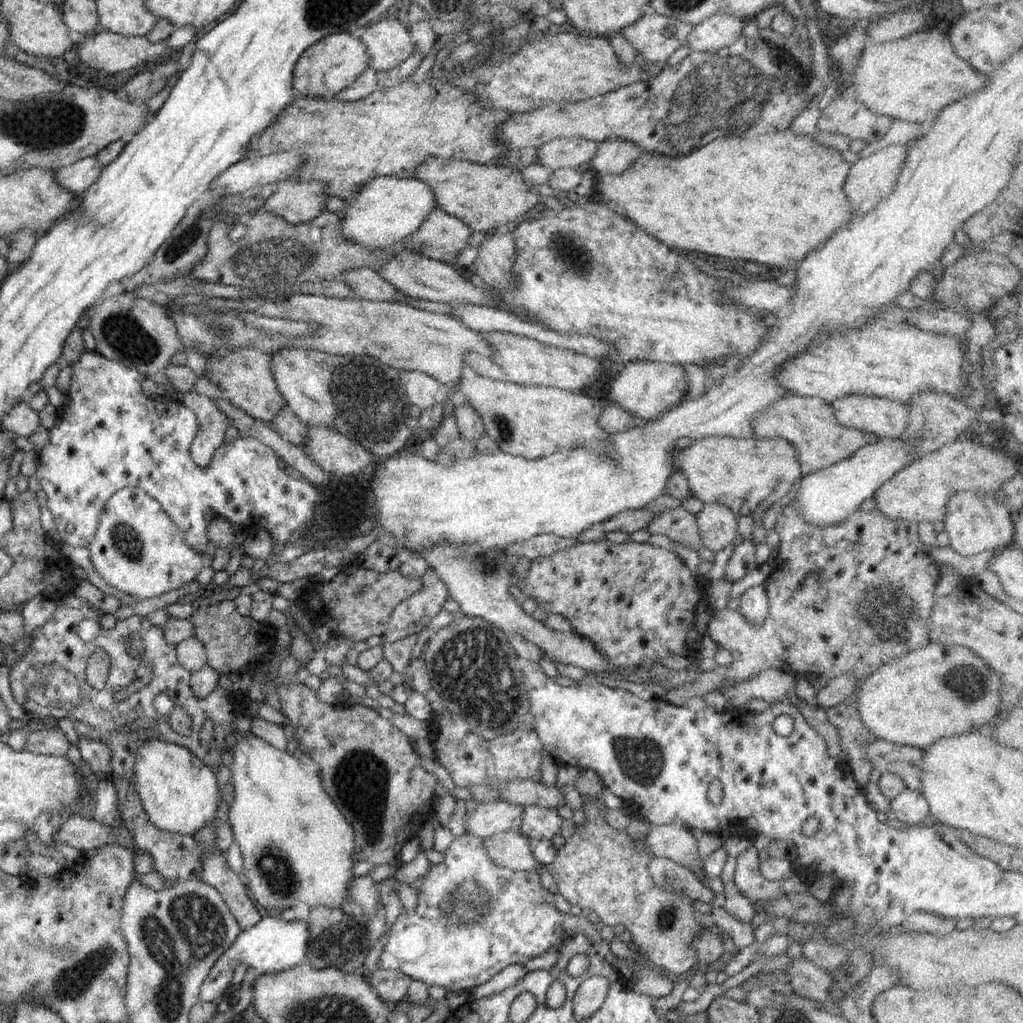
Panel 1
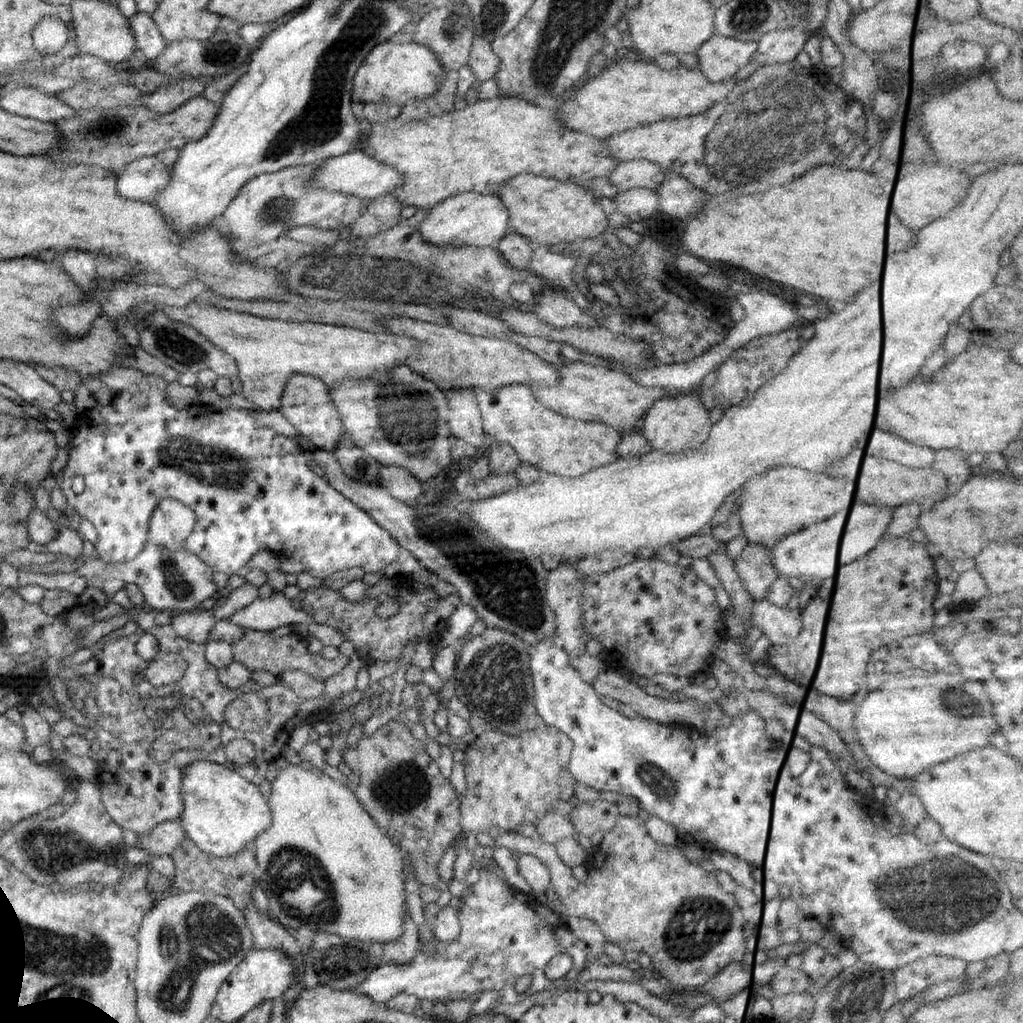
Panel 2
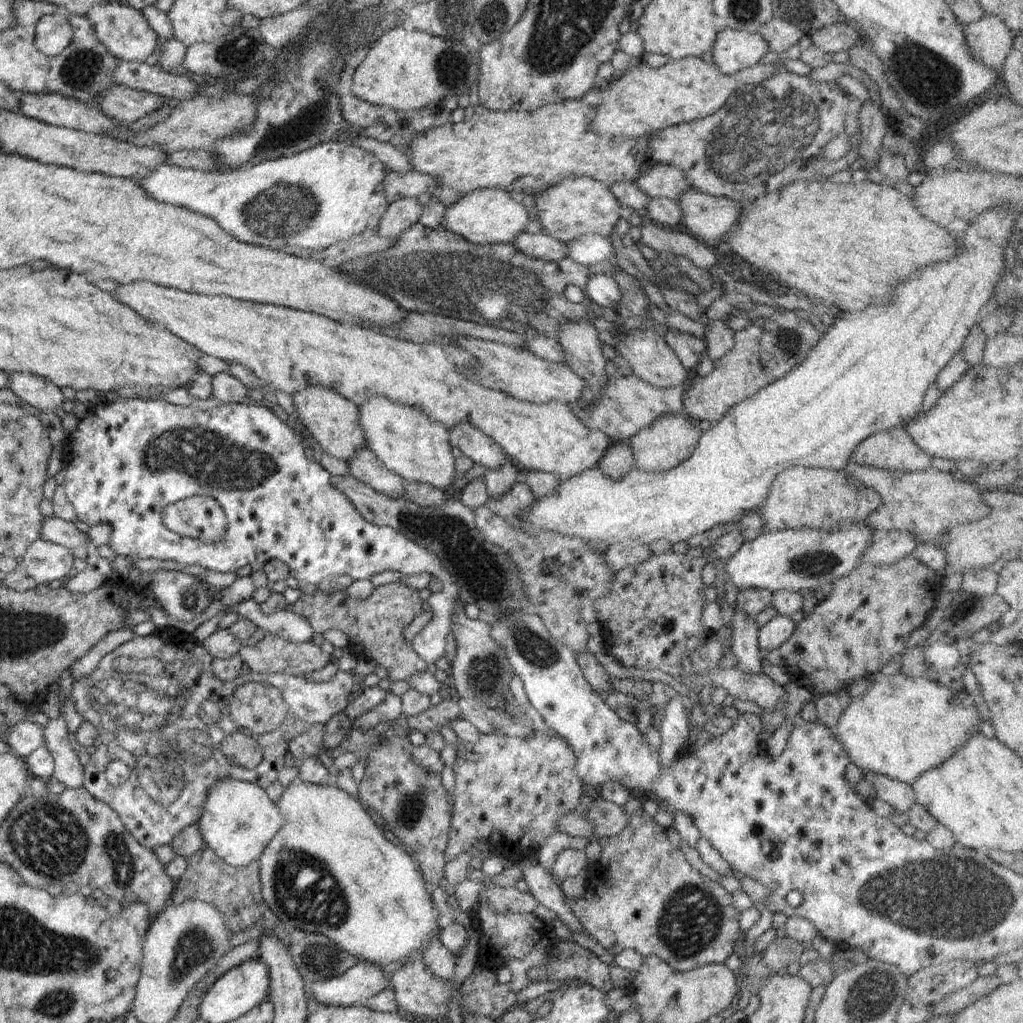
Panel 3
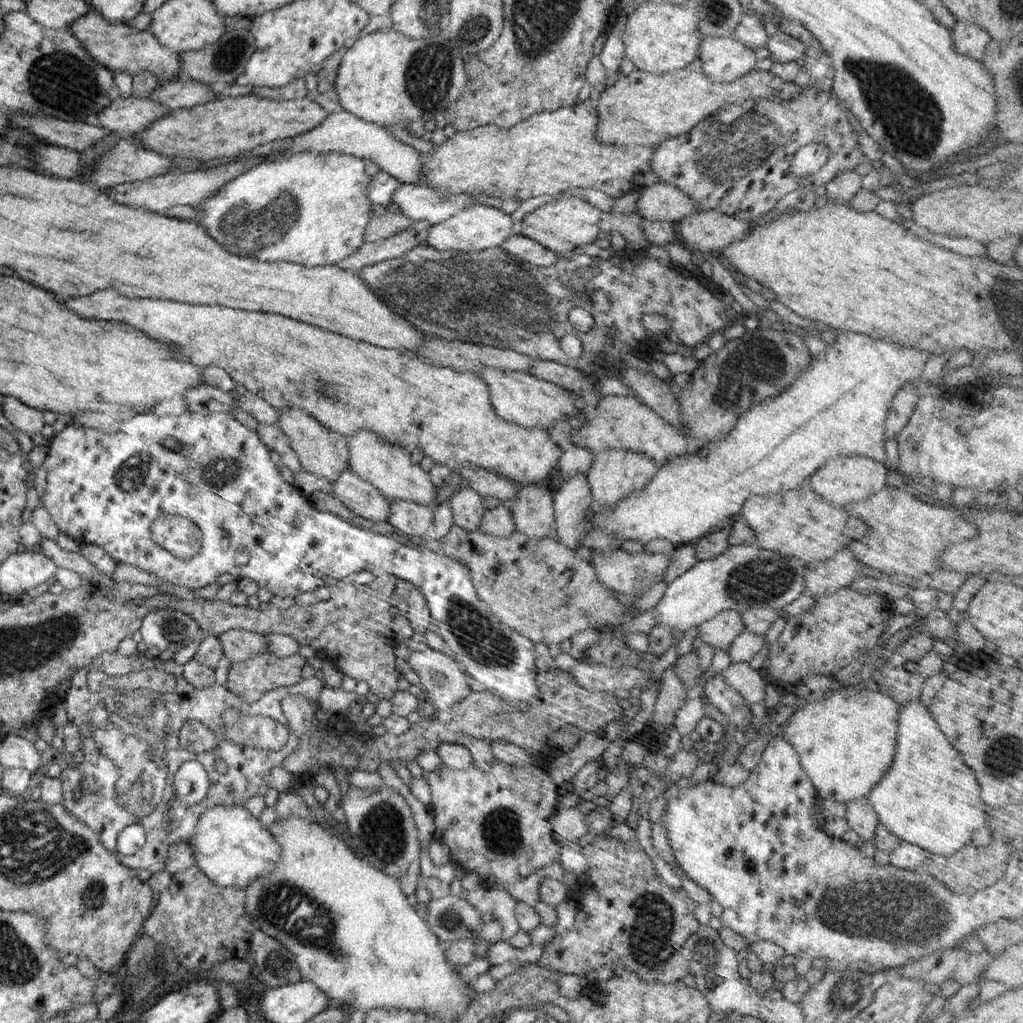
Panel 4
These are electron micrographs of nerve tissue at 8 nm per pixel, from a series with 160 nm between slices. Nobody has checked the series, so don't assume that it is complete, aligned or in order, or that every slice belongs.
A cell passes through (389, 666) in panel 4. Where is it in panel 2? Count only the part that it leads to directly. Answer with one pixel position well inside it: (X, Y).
(375, 640)

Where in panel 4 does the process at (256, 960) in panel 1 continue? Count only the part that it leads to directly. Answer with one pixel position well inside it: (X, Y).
(179, 1015)

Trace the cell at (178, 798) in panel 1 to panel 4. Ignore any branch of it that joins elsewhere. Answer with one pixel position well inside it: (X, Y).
(230, 845)

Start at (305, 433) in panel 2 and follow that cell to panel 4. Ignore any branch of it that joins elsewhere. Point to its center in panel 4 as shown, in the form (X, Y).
(322, 452)

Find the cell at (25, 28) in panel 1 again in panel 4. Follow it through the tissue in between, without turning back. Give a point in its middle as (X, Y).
(116, 46)

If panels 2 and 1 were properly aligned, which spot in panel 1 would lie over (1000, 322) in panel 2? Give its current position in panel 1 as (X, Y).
(970, 292)

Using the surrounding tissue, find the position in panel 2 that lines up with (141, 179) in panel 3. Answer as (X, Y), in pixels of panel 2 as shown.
(142, 179)

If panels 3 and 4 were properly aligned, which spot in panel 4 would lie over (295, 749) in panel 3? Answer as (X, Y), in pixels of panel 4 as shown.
(267, 765)

